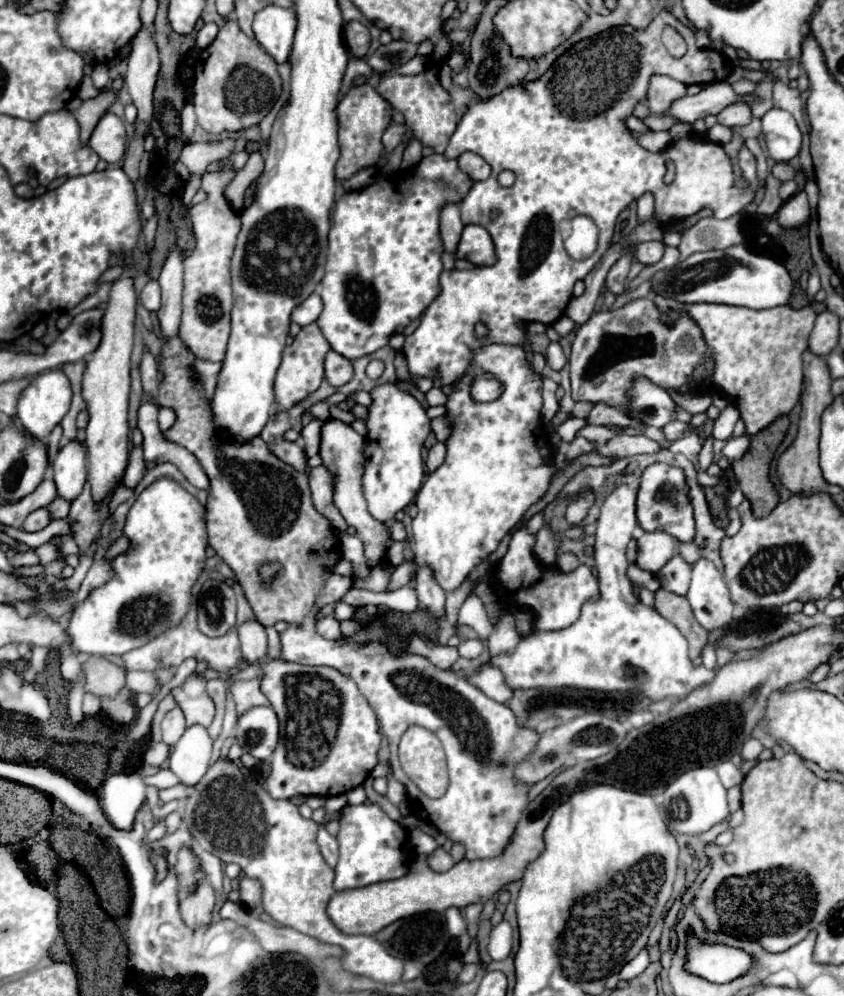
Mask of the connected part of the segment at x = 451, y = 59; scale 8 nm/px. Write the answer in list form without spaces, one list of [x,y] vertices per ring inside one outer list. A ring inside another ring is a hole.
[[[453,51],[450,56],[447,58],[446,63],[452,70],[452,74],[456,74],[461,71],[466,63],[464,56],[459,51]]]

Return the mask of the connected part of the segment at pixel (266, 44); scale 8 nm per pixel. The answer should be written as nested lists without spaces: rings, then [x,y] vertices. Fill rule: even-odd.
[[[268,5],[254,17],[254,37],[258,45],[274,57],[276,63],[286,63],[292,53],[296,33],[296,11]]]

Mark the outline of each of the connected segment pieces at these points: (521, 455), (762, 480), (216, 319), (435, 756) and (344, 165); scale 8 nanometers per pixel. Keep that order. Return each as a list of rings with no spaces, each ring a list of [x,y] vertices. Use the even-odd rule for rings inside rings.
[[[486,345],[486,347],[478,349],[478,351],[474,351],[474,363],[472,363],[472,367],[468,369],[468,373],[456,383],[454,393],[448,395],[446,407],[448,407],[446,419],[448,419],[450,425],[452,425],[452,433],[450,433],[450,437],[446,439],[448,453],[446,453],[444,463],[442,463],[432,475],[426,477],[426,483],[422,485],[422,489],[420,489],[418,495],[416,495],[418,515],[416,515],[414,521],[412,521],[412,539],[414,539],[414,555],[416,555],[414,561],[416,561],[416,565],[418,565],[418,567],[426,567],[426,565],[428,565],[428,567],[434,571],[436,583],[440,583],[440,587],[442,587],[444,591],[456,591],[456,589],[464,583],[464,579],[466,579],[490,553],[496,551],[496,547],[498,547],[498,543],[502,541],[502,537],[522,519],[522,515],[526,513],[526,509],[528,509],[532,503],[536,503],[540,497],[544,497],[544,493],[546,493],[546,489],[548,489],[548,485],[550,485],[550,477],[552,477],[552,473],[554,473],[554,467],[550,465],[550,457],[552,457],[550,445],[548,445],[544,439],[538,439],[538,437],[544,433],[544,421],[542,421],[542,417],[540,417],[540,407],[542,407],[542,377],[540,377],[540,375],[534,375],[530,363],[526,361],[526,353],[524,353],[522,347],[512,347],[512,345]],[[484,371],[496,375],[496,377],[504,383],[504,393],[502,393],[502,397],[500,397],[498,401],[492,401],[492,403],[476,403],[476,401],[472,399],[472,395],[470,395],[470,381],[472,381],[476,375],[484,373]]]
[[[782,415],[780,419],[776,419],[770,427],[762,429],[758,435],[754,435],[748,453],[746,453],[740,461],[734,461],[734,463],[732,463],[732,469],[734,469],[738,487],[740,487],[740,491],[750,499],[752,511],[754,511],[756,517],[766,517],[766,515],[780,503],[780,493],[778,493],[778,491],[774,489],[774,485],[770,483],[770,477],[768,477],[768,475],[770,475],[770,463],[772,463],[772,459],[774,459],[774,451],[778,449],[780,441],[786,437],[788,425],[790,425],[788,415]]]
[[[234,171],[206,173],[202,177],[202,189],[208,193],[208,199],[190,209],[196,247],[188,257],[184,257],[184,293],[178,337],[196,359],[204,361],[224,361],[226,343],[230,337],[230,259],[236,245],[236,235],[240,233],[240,217],[224,199],[224,187],[232,177]]]
[[[418,725],[406,731],[406,737],[402,737],[400,765],[428,797],[440,797],[448,789],[444,747],[432,731]]]
[[[368,83],[354,85],[350,93],[344,95],[342,103],[338,105],[338,123],[340,123],[340,159],[336,165],[336,179],[346,181],[358,171],[376,165],[380,159],[384,145],[382,135],[386,127],[392,123],[392,105]]]

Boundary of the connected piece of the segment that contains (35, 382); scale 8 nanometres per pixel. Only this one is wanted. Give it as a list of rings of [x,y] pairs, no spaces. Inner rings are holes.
[[[52,369],[52,371],[44,371],[40,375],[36,375],[28,387],[22,389],[20,399],[18,399],[18,421],[26,427],[28,433],[32,433],[38,439],[46,439],[50,435],[50,431],[54,429],[56,423],[62,421],[62,417],[68,413],[70,409],[70,401],[72,401],[72,389],[70,389],[70,381],[64,375],[62,369]]]

